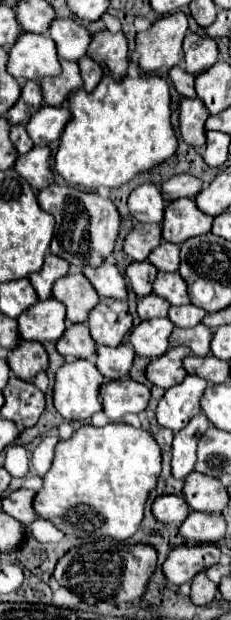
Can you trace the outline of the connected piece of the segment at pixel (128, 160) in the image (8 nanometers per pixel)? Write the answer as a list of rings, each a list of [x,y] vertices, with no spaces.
[[[104,74],[92,92],[78,88],[68,94],[66,102],[72,118],[60,134],[58,152],[54,156],[54,168],[68,184],[76,184],[86,190],[96,190],[98,186],[118,188],[130,178],[134,178],[134,174],[150,170],[154,164],[164,162],[176,152],[178,142],[170,126],[170,86],[160,76],[124,76],[122,80],[114,80],[112,76]]]

